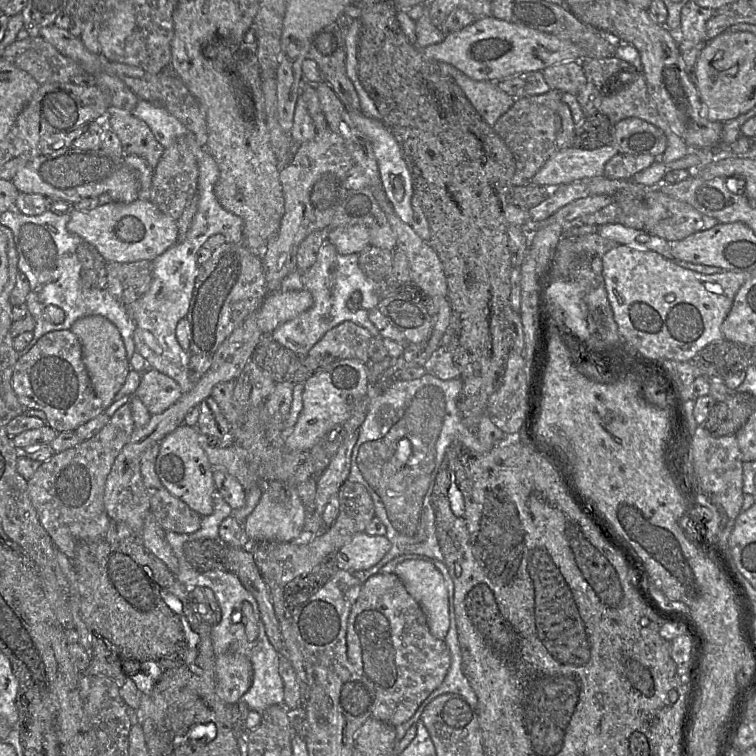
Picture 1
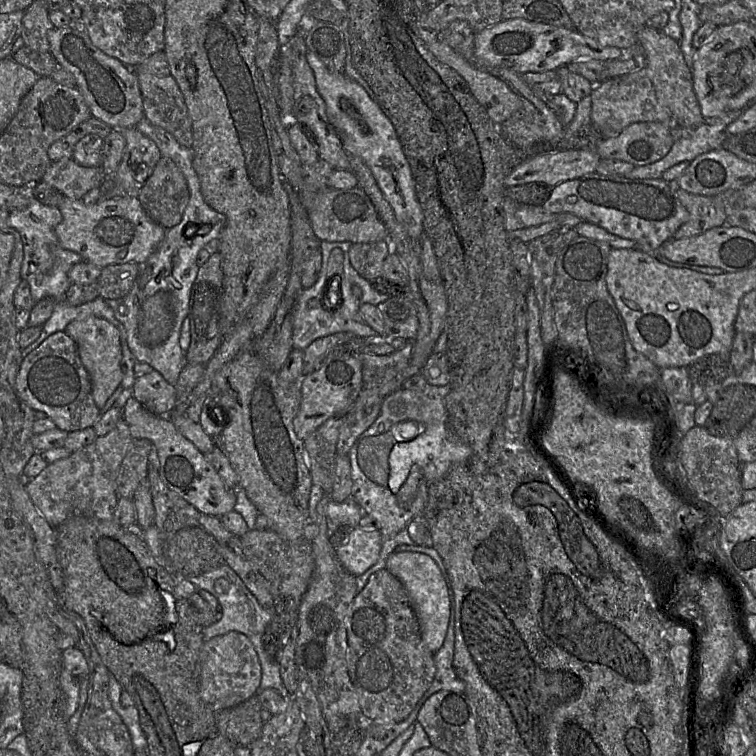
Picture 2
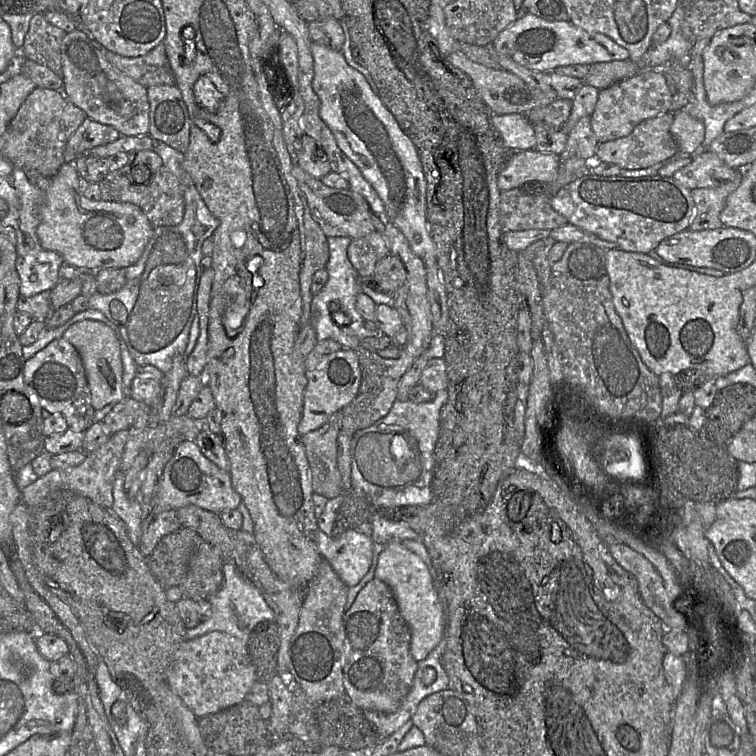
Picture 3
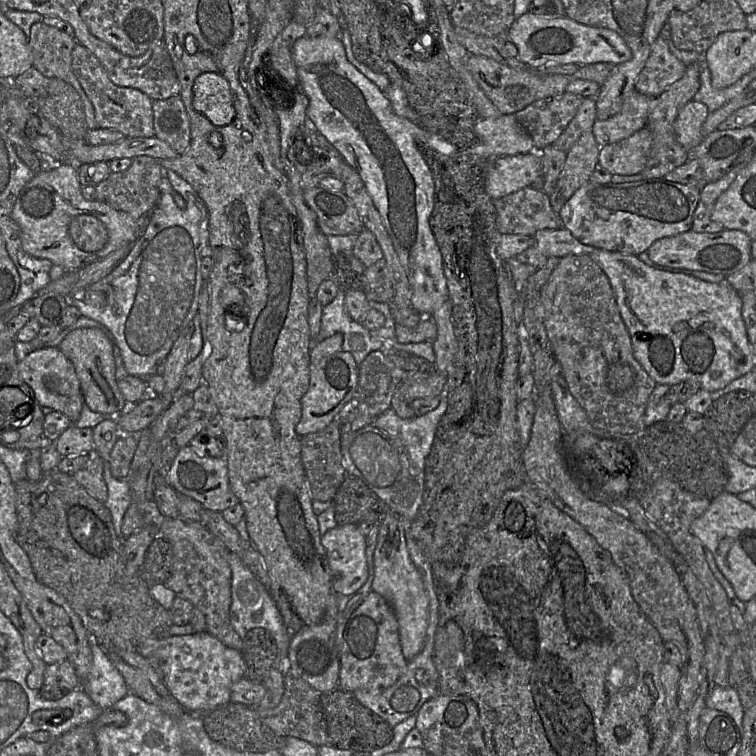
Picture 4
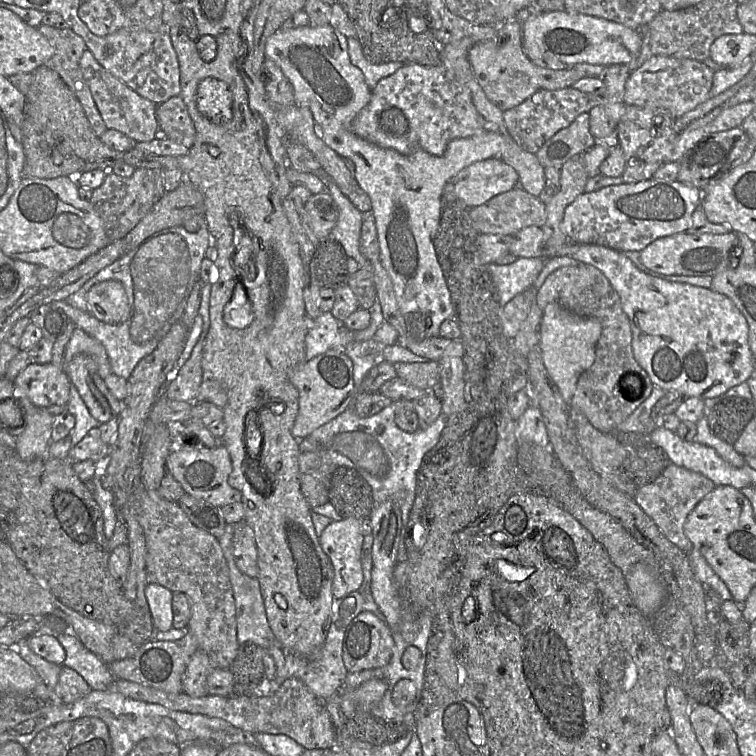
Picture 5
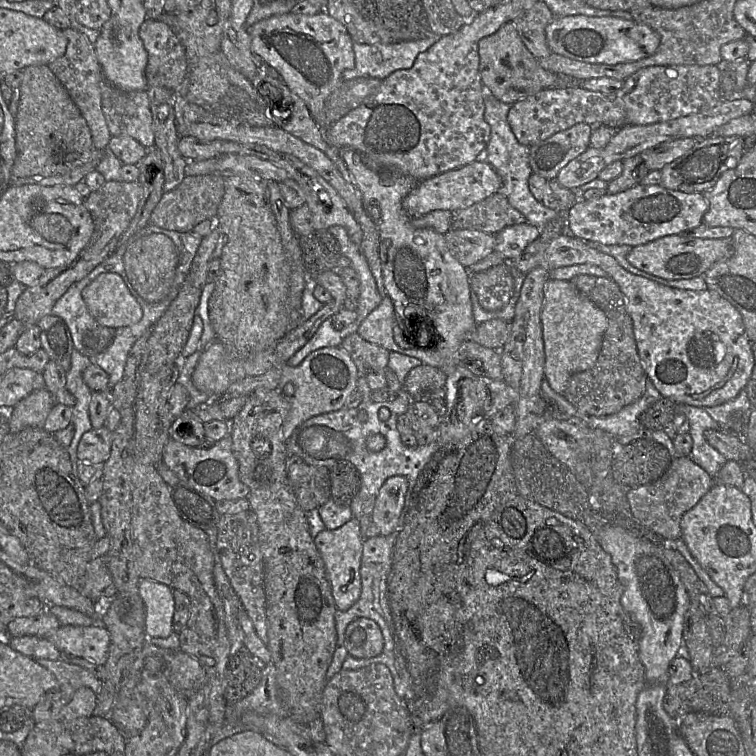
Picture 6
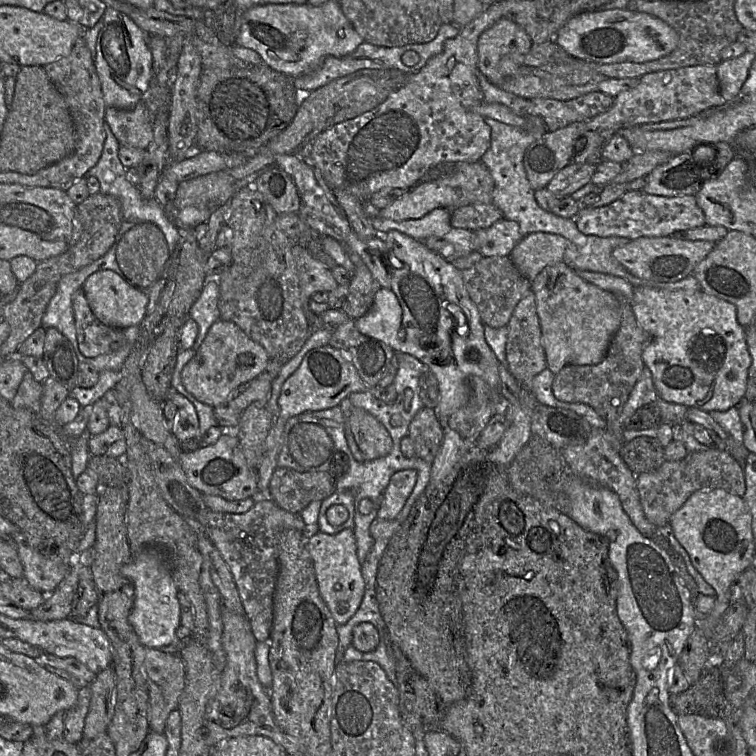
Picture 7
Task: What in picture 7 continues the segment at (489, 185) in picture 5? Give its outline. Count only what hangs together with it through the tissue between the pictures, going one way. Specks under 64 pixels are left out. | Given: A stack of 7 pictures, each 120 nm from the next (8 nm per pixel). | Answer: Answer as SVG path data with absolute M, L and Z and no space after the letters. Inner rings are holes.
M419 182L409 192L380 209L376 215L401 221L419 219L436 208L457 209L460 190L435 182Z

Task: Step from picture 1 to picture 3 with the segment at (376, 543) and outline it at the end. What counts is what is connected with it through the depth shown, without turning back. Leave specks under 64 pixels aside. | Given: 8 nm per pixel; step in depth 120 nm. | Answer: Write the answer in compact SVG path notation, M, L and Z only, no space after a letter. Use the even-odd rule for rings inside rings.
M318 529L316 542L322 558L330 563L348 587L357 585L369 571L373 559L373 541L358 529L348 530L336 537Z

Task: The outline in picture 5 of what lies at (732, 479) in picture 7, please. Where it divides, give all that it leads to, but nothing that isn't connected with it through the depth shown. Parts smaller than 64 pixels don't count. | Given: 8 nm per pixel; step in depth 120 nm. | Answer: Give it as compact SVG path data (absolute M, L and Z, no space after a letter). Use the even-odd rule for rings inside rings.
M670 463L653 482L636 490L634 500L671 543L689 554L693 544L684 533L684 523L694 507L714 487L715 484L704 475Z

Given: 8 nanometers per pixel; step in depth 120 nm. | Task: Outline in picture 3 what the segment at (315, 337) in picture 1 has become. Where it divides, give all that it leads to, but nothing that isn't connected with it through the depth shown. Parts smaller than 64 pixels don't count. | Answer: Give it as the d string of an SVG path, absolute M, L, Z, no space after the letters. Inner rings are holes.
M328 237L329 245L329 277L323 288L312 297L310 325L316 332L318 342L335 340L342 348L358 351L360 343L367 337L380 336L380 329L368 330L356 307L359 293L369 296L376 305L394 306L394 295L377 292L367 286L361 286L360 276L348 258L348 247L352 242L349 237Z

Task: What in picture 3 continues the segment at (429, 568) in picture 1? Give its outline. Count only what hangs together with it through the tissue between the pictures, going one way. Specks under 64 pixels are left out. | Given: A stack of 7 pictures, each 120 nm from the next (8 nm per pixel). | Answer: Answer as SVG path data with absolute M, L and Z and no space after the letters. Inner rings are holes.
M393 540L379 555L374 578L388 584L394 593L399 611L410 628L412 656L417 662L426 659L446 635L443 607L427 565L418 555L404 548L401 541Z

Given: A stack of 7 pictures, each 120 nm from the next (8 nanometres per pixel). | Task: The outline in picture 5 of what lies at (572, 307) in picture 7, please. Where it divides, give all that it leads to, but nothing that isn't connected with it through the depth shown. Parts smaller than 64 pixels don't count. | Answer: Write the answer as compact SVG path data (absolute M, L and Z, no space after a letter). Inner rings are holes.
M556 302L549 303L543 309L538 331L539 348L549 375L569 407L579 376L591 367L595 360L595 347L601 331L602 326L597 318L579 316Z

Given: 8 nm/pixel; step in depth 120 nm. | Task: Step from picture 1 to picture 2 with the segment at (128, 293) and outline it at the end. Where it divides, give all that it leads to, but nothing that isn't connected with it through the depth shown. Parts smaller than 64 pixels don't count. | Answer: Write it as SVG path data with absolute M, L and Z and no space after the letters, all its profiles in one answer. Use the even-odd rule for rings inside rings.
M136 263L105 266L97 280L99 296L105 300L123 298L131 290L138 271L139 265Z

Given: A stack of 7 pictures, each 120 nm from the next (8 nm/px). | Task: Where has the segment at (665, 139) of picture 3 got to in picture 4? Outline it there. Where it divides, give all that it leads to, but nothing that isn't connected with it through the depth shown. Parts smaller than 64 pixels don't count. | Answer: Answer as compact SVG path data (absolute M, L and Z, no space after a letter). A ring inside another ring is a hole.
M645 126L625 139L601 146L598 166L612 174L639 174L647 163L651 146L652 133Z

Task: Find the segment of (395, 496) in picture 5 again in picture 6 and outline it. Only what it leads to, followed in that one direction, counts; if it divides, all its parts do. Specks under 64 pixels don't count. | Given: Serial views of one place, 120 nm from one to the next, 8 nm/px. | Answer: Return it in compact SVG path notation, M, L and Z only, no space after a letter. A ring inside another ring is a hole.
M358 377L356 389L363 397L362 402L357 407L344 407L337 411L309 418L293 431L285 444L288 456L298 456L311 466L324 466L329 469L329 465L339 462L340 459L346 459L352 463L360 474L361 488L351 502L350 509L353 517L359 521L361 536L364 539L365 531L372 524L371 515L363 513L364 501L376 497L390 477L404 476L408 480L408 490L397 526L397 529L401 529L410 507L411 495L418 475L432 455L440 448L440 445L437 441L416 447L407 447L402 443L397 429L397 419L408 411L409 406L415 400L405 389L401 389L394 398L383 403L371 400L372 390L364 377ZM382 408L390 411L390 417L386 421L381 421L378 416ZM378 433L386 438L386 445L379 452L371 452L367 449L366 440L371 434Z

